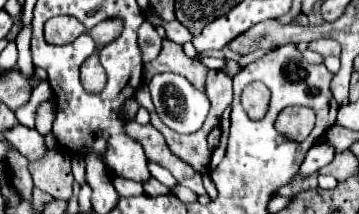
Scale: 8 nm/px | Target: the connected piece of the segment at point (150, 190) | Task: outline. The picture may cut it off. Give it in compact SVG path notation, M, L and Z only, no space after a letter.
M150 178L144 182L144 194L148 194L148 196L160 196L166 192L168 192L168 188L164 184L160 184L156 178Z

